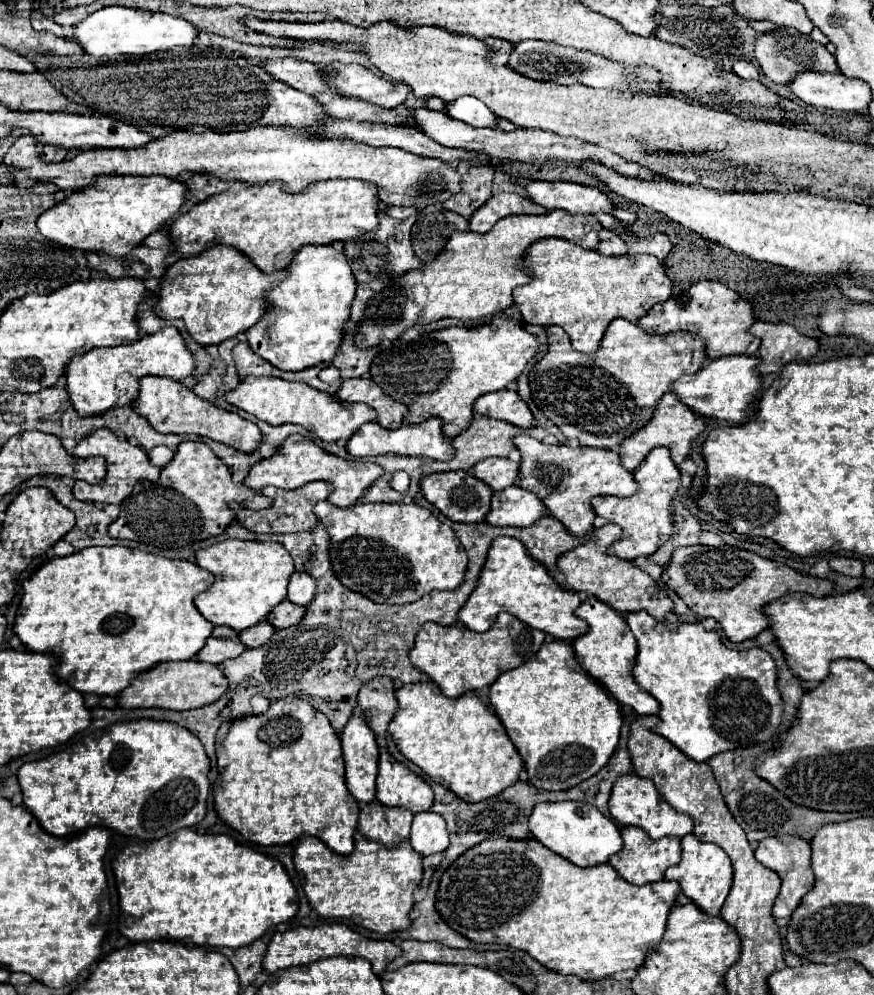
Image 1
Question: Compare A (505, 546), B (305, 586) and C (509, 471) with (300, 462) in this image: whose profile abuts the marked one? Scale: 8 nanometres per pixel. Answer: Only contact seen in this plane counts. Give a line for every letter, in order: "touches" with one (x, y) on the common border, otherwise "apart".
A: apart
B: apart
C: apart

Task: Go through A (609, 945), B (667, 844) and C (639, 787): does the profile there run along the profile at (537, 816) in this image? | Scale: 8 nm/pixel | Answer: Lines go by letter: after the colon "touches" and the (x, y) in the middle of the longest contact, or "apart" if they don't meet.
A: touches (565, 857)
B: touches (622, 845)
C: touches (614, 821)

